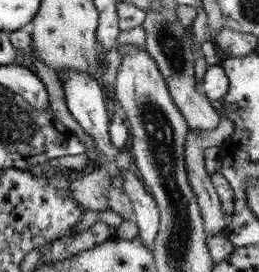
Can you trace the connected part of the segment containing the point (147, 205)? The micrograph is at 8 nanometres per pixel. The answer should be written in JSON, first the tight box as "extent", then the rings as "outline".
{"extent":[119,172,159,252],"outline":[[[121,172],[119,178],[123,180],[121,186],[133,202],[133,212],[135,212],[135,221],[138,226],[138,241],[143,242],[144,246],[150,252],[153,251],[152,244],[155,241],[155,235],[159,230],[159,209],[155,198],[150,192],[145,190],[145,185],[137,179],[133,172]]]}

